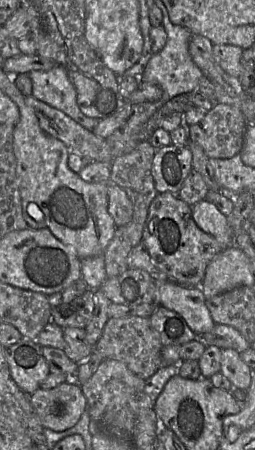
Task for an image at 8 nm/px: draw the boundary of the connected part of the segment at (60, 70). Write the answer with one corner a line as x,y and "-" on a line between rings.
56,65
50,70
28,73
32,81
32,96
62,111
78,124
92,131
101,119
90,118
77,105
76,89
64,67

